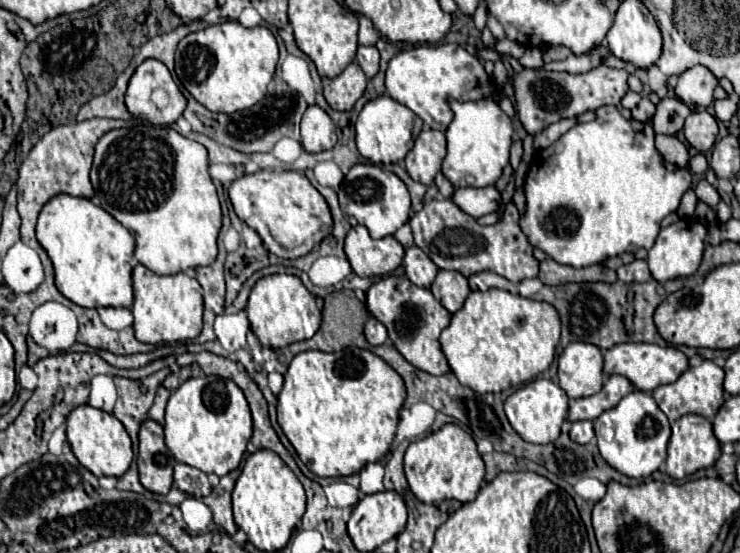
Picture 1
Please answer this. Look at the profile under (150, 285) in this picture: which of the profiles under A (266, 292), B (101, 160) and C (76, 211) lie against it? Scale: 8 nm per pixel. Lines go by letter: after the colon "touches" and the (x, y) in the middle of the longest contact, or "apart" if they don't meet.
A: apart
B: touches (159, 273)
C: touches (132, 286)

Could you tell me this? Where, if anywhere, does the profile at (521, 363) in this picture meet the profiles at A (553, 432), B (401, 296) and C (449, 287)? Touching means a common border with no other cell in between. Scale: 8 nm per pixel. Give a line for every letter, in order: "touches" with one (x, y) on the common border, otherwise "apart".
A: touches (528, 381)
B: touches (441, 345)
C: touches (462, 304)

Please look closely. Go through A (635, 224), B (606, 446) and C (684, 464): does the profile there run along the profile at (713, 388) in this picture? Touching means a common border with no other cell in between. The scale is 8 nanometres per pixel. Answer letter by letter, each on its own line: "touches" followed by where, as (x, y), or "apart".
A: apart
B: touches (660, 408)
C: touches (692, 413)

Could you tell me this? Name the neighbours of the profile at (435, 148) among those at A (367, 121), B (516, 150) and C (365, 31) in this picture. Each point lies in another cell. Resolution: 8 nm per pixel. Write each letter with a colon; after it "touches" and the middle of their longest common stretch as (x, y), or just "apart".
A: touches (409, 150)
B: apart
C: apart

